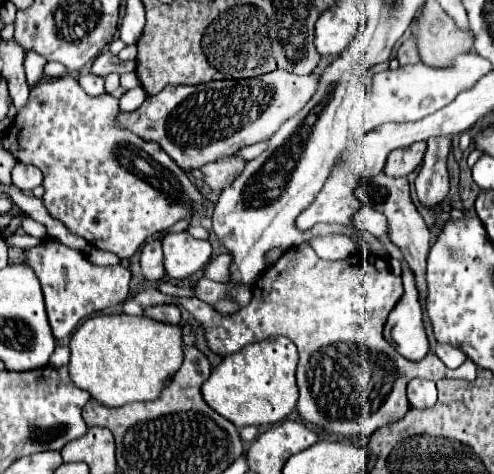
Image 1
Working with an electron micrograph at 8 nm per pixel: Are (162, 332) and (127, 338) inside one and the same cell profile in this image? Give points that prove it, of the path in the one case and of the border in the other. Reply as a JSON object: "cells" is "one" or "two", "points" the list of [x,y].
{"cells":"one","points":[[163,330]]}

